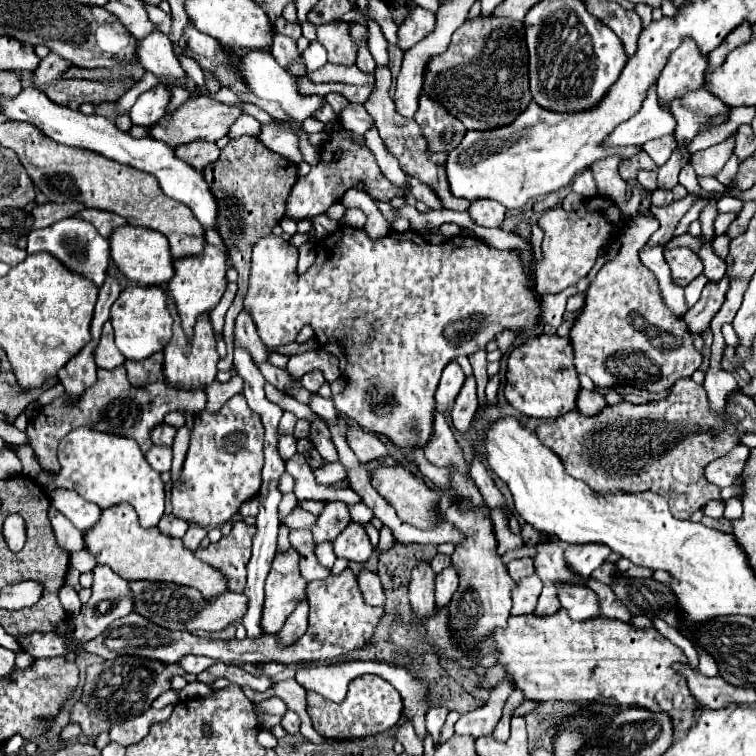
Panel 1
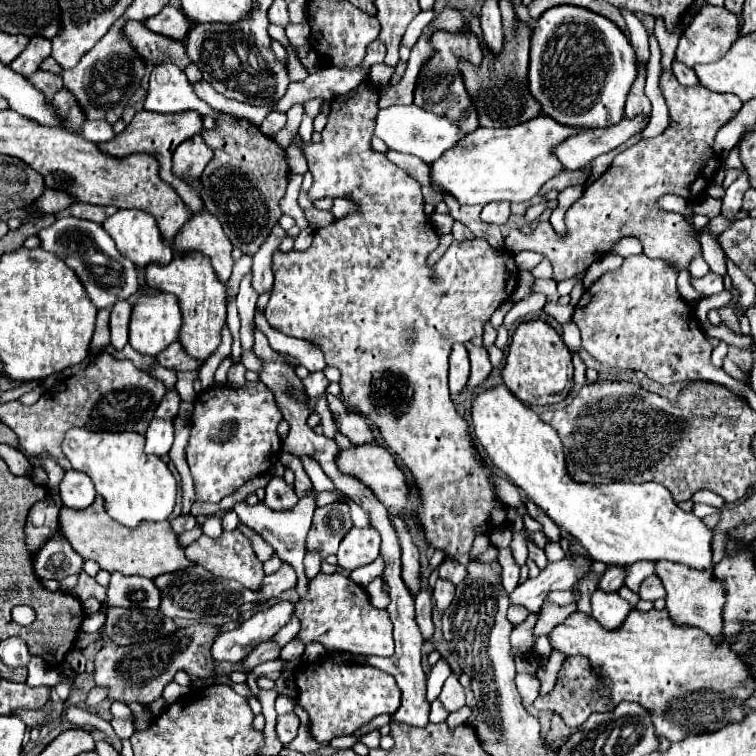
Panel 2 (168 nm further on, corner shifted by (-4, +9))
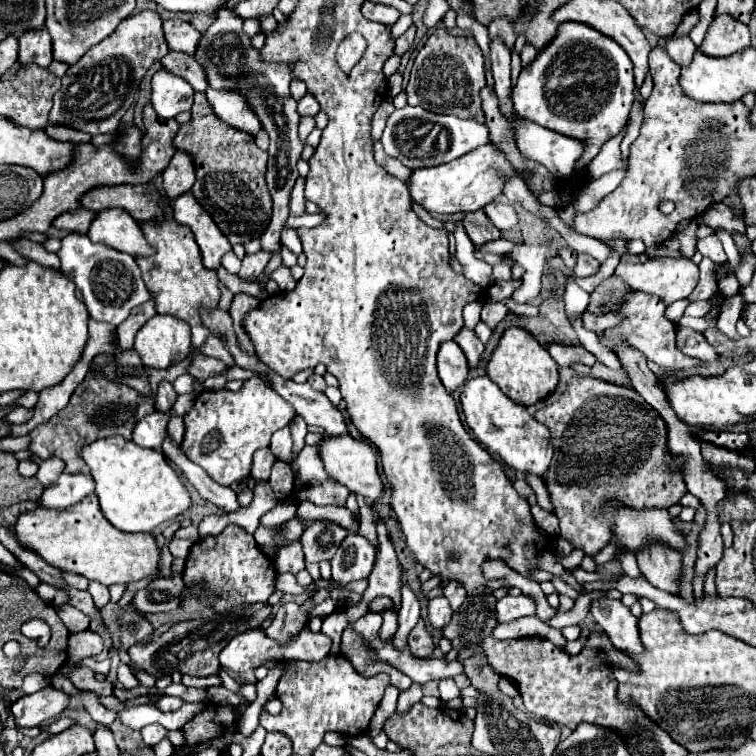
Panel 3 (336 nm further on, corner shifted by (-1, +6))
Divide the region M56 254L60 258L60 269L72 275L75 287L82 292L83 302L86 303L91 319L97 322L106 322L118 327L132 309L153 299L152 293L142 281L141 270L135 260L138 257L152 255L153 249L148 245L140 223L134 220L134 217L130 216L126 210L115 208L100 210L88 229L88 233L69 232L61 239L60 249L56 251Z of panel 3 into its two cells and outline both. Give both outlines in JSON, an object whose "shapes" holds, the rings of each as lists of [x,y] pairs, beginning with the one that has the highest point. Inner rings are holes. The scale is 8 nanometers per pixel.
{"shapes":[[[[115,208],[100,210],[87,235],[95,242],[103,242],[108,247],[135,258],[153,254],[140,223],[126,210]]],[[[69,232],[61,239],[60,249],[56,251],[60,258],[60,269],[69,275],[72,275],[75,287],[82,292],[83,302],[86,303],[86,309],[91,319],[97,322],[106,322],[118,327],[119,324],[130,314],[132,309],[136,308],[143,302],[153,299],[152,293],[142,281],[141,270],[136,263],[135,257],[125,252],[110,248],[103,242],[95,242],[87,234],[78,232]]]]}

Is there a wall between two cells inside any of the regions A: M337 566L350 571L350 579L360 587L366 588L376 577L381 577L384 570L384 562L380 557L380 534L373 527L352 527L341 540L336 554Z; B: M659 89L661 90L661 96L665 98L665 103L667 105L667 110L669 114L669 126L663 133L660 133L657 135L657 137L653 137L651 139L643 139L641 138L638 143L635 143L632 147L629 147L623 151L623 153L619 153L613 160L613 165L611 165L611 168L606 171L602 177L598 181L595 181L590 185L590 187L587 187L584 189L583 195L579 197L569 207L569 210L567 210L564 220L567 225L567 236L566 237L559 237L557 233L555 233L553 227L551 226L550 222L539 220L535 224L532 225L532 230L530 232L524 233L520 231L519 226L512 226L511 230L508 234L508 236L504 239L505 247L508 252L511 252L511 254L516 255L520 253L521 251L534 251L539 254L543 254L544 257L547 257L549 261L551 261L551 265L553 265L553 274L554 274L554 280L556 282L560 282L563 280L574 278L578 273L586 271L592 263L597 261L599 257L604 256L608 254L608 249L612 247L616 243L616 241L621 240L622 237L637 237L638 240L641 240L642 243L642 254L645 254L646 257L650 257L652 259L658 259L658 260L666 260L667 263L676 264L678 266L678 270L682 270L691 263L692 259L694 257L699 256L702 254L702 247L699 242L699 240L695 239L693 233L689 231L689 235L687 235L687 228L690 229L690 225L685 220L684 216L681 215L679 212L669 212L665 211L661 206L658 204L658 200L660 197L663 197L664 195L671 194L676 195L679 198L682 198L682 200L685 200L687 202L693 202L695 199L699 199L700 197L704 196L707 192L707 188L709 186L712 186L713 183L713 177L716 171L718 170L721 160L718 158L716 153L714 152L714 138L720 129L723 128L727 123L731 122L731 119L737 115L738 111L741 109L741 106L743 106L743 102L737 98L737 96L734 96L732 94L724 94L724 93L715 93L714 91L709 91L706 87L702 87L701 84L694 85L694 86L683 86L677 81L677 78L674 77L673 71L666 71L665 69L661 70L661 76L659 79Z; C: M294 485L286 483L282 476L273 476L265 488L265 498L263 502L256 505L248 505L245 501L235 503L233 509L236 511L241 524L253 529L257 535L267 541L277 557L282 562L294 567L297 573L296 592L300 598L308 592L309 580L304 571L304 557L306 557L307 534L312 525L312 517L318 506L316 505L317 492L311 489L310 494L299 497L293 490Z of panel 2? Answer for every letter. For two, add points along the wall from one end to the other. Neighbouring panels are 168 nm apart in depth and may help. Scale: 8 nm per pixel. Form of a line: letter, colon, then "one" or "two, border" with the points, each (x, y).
A: two, border (379, 556), (366, 565), (350, 571)
B: one
C: two, border (300, 497), (292, 507), (282, 510), (270, 508), (263, 502)

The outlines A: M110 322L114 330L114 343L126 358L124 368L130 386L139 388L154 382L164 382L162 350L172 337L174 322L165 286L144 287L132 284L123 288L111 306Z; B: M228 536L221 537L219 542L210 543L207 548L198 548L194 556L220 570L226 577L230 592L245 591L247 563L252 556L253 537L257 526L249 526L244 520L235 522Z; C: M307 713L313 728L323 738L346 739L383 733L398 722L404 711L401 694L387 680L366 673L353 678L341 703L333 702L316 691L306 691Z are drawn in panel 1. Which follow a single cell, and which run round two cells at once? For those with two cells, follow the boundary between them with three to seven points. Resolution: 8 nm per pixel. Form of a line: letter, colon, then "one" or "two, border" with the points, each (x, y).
A: two, border (162, 351), (156, 351), (138, 361), (133, 359), (126, 360)
B: one
C: one

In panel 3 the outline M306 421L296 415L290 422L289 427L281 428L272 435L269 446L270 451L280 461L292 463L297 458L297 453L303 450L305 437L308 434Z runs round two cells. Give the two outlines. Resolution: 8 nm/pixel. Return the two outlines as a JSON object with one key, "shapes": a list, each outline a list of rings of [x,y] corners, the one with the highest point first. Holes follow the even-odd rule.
{"shapes":[[[[298,415],[289,424],[291,438],[293,440],[293,455],[297,455],[297,453],[300,453],[306,447],[305,437],[308,434],[306,426],[306,421]]],[[[289,427],[281,428],[272,435],[269,449],[280,461],[287,461],[287,463],[295,461],[297,455],[293,455],[293,440]]]]}

